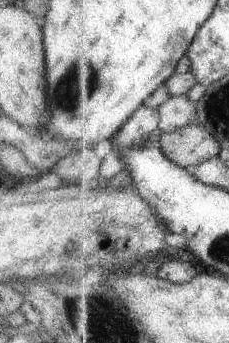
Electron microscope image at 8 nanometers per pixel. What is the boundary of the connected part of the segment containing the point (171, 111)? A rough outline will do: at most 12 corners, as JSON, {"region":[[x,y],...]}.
{"region":[[172,95],[158,108],[158,129],[172,133],[192,122],[186,96]]}

